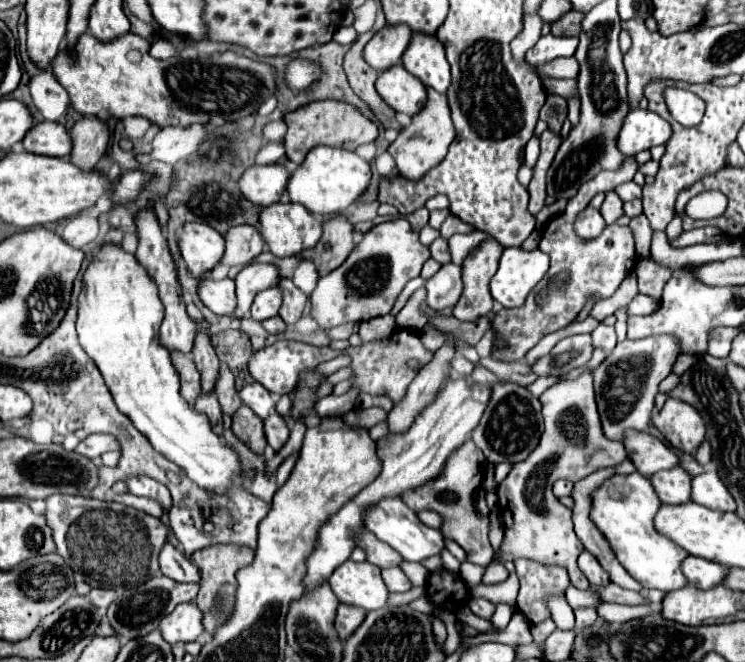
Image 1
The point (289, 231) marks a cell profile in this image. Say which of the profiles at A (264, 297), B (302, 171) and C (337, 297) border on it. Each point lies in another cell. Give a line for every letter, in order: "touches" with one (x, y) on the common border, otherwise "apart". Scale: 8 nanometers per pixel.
A: apart
B: touches (306, 209)
C: apart

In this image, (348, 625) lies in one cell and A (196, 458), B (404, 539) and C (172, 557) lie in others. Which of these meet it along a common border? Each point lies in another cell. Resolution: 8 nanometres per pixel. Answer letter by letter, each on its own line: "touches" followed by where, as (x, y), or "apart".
A: apart
B: apart
C: apart

